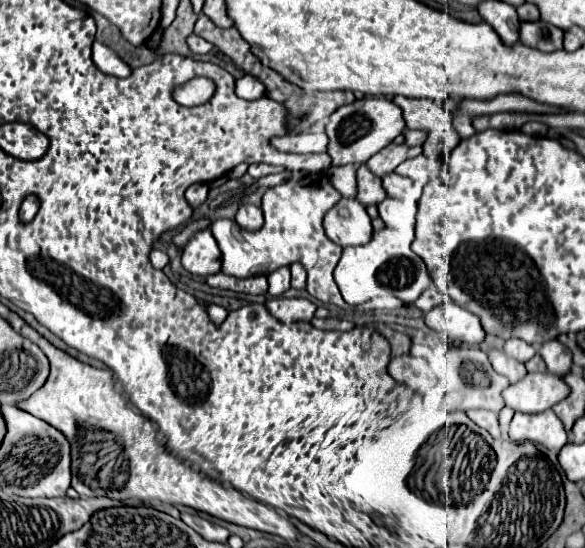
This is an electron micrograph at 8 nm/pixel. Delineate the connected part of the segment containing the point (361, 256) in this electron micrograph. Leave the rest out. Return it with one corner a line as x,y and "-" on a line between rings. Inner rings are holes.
385,227
381,231
375,231
373,239
367,245
345,247
335,267
335,281
341,289
343,299
349,305
359,305
387,293
403,299
405,303
413,303
433,281
421,257
411,251
411,241
413,235

